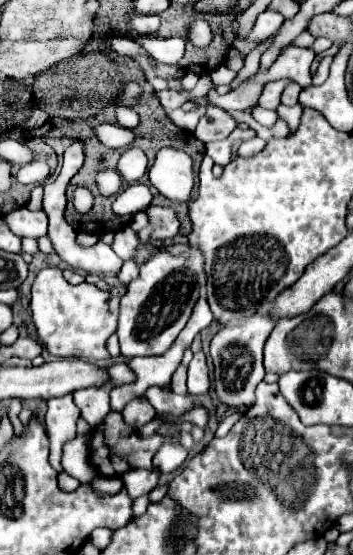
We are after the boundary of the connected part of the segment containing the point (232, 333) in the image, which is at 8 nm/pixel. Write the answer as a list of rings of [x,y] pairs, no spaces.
[[[266,314],[252,316],[244,326],[224,326],[210,344],[210,356],[214,360],[214,392],[226,408],[236,408],[240,412],[248,410],[256,396],[256,386],[264,380],[264,366],[262,366],[262,348],[266,338],[270,336],[272,328],[276,326],[276,320],[272,320]]]

